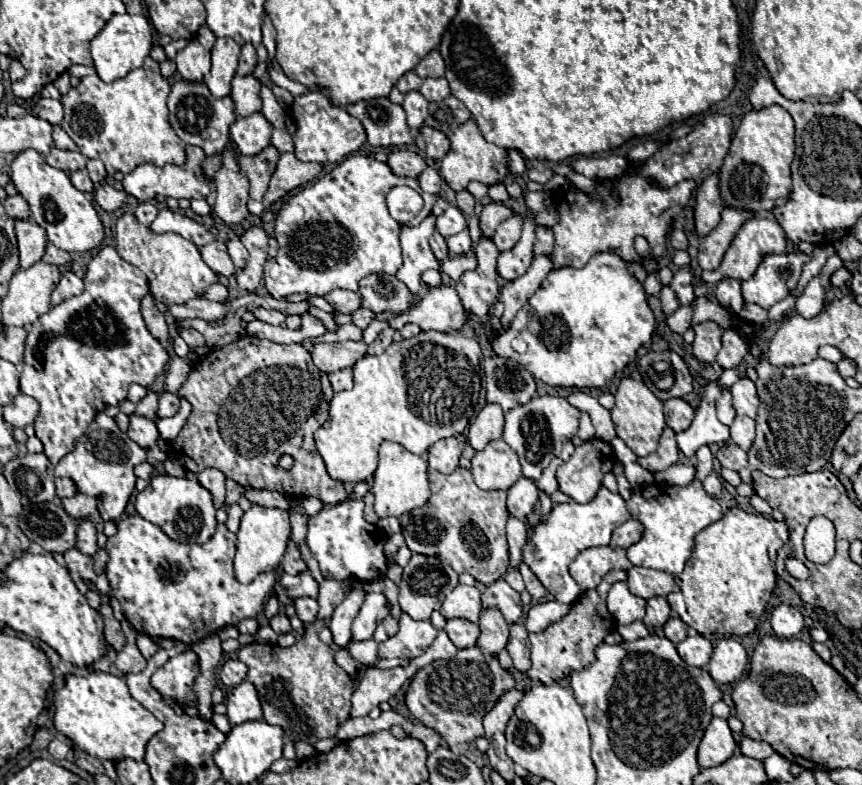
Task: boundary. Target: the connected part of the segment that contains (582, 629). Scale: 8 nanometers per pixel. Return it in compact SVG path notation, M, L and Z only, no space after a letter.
M610 570L604 578L602 584L594 590L586 590L570 608L570 612L550 624L546 630L538 632L538 634L530 634L530 650L532 650L532 664L542 664L550 670L552 678L558 682L566 676L570 676L576 670L582 670L584 666L592 664L594 658L594 650L598 644L602 644L604 636L616 628L614 618L610 616L608 608L606 608L606 596L608 590L614 582L626 580L626 572L624 570Z

